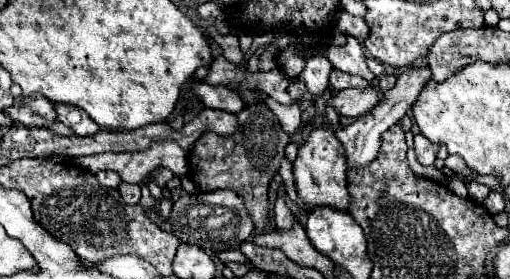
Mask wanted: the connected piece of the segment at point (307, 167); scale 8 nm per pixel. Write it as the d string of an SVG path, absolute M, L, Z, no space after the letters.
M316 127L310 133L306 143L298 149L298 157L294 161L294 179L298 197L304 199L310 205L310 209L314 205L330 205L340 211L348 209L350 195L346 185L346 155L334 131L330 131L328 127Z

